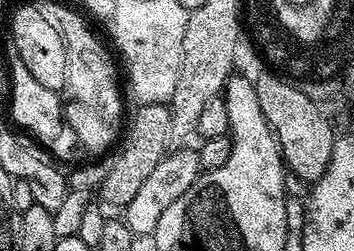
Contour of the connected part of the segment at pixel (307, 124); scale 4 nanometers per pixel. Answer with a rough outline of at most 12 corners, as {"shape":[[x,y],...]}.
{"shape":[[260,74],[256,90],[284,164],[315,183],[331,162],[323,118]]}

